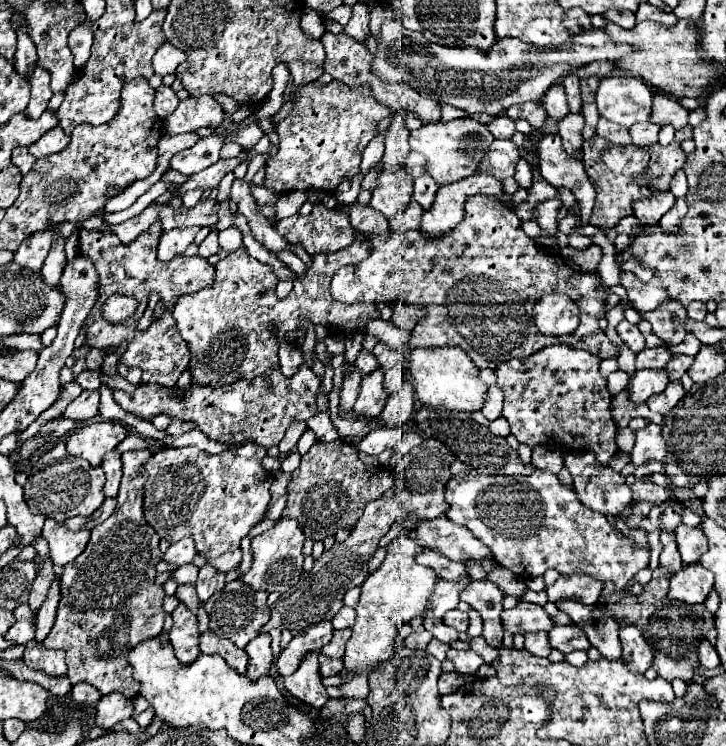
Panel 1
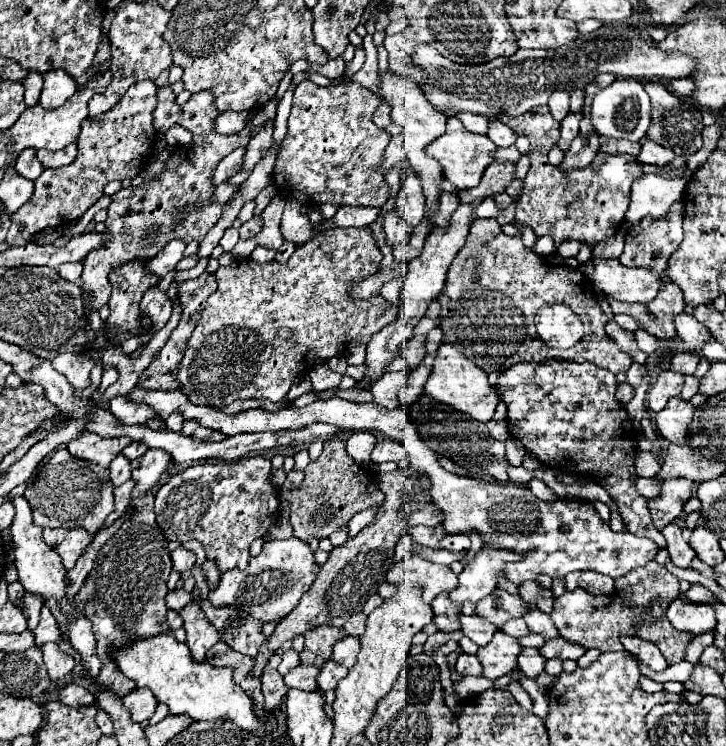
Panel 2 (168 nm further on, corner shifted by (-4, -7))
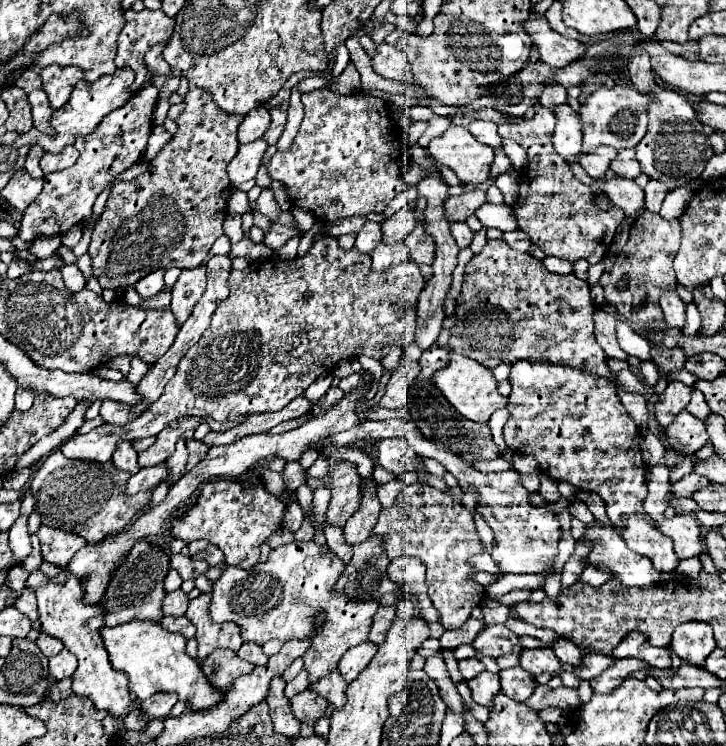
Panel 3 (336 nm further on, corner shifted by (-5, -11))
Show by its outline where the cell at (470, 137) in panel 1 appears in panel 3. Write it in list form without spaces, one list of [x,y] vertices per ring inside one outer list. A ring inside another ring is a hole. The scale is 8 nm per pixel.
[[[449,127],[443,135],[429,141],[429,153],[447,165],[461,183],[483,183],[489,179],[493,149],[479,143],[465,127]]]

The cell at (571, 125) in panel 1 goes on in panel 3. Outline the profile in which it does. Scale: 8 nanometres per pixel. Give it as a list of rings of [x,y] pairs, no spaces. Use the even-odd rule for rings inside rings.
[[[567,103],[553,109],[557,117],[557,127],[553,133],[553,147],[555,151],[569,163],[573,163],[579,155],[581,133],[579,133],[579,115]]]

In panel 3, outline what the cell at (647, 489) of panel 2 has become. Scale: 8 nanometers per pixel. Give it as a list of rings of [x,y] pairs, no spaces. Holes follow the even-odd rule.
[[[671,495],[669,505],[671,505],[677,513],[695,513],[700,509],[692,498],[676,498],[673,495]]]

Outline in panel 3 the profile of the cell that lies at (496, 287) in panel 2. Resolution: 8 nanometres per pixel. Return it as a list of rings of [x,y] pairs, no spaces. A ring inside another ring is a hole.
[[[503,239],[487,241],[485,249],[479,255],[475,255],[465,267],[463,291],[455,307],[457,321],[451,329],[449,347],[455,353],[467,355],[489,369],[497,367],[499,363],[515,363],[527,359],[563,363],[581,371],[607,377],[611,373],[607,369],[603,349],[595,343],[593,337],[593,311],[595,307],[589,297],[589,285],[577,279],[573,273],[565,277],[545,279],[545,267],[539,259],[527,253],[513,251]]]

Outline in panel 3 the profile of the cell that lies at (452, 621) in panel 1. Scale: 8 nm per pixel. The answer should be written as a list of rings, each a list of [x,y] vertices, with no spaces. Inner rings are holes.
[[[489,625],[473,641],[475,649],[485,657],[501,657],[505,653],[519,653],[521,641],[507,625]]]

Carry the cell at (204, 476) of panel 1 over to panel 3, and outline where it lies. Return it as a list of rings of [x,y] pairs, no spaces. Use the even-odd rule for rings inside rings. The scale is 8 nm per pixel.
[[[209,481],[203,485],[201,495],[195,505],[185,513],[185,517],[171,521],[171,533],[177,539],[195,541],[209,539],[225,555],[227,565],[253,569],[259,563],[259,547],[283,525],[287,505],[275,495],[267,493],[263,487],[243,491],[241,481]]]

